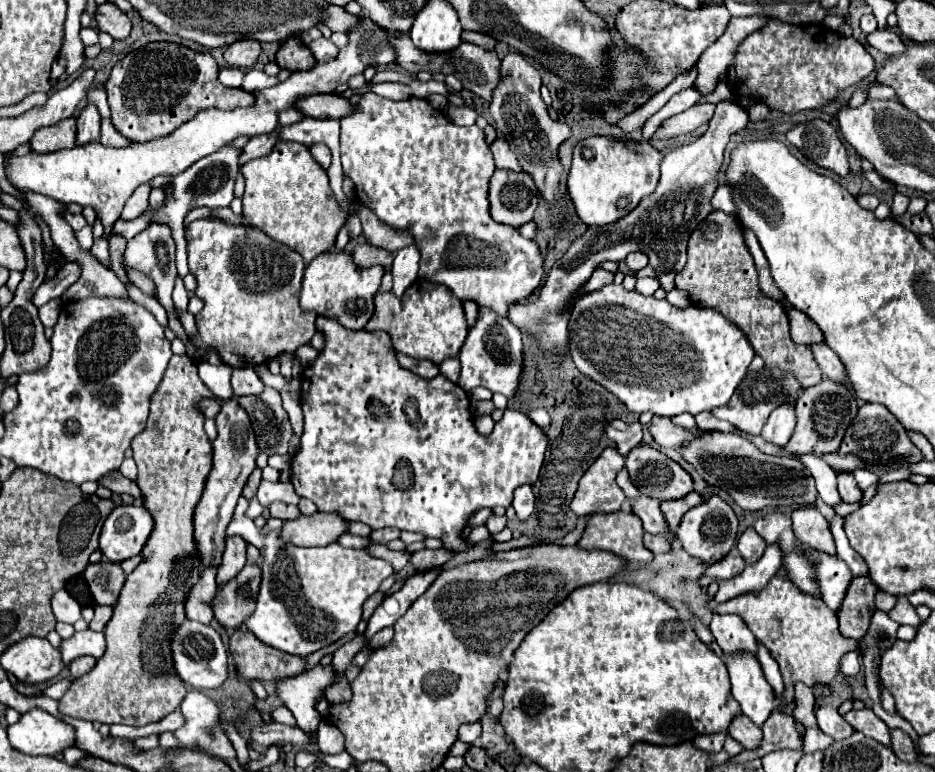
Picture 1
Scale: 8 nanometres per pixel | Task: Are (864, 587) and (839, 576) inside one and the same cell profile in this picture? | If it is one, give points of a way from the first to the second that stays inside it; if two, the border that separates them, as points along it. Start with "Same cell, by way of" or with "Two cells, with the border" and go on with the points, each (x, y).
Two cells, with the border (837, 615), (840, 611), (841, 605), (843, 604), (844, 598), (846, 597), (846, 592), (848, 591), (849, 585), (852, 583), (852, 580), (855, 577)

